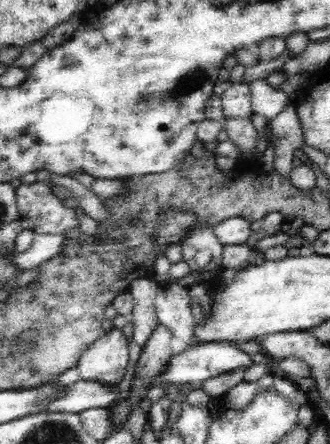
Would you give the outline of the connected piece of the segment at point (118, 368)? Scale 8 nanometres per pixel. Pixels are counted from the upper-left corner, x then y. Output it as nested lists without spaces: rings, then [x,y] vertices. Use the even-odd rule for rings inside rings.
[[[115,327],[88,345],[74,368],[79,378],[111,388],[121,382],[128,360],[129,336]]]

